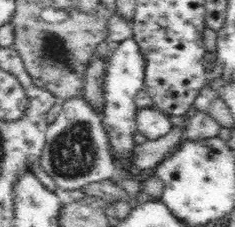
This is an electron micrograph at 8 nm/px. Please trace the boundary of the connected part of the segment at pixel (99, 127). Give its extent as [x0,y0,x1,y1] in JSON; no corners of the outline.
[40,96,113,191]

